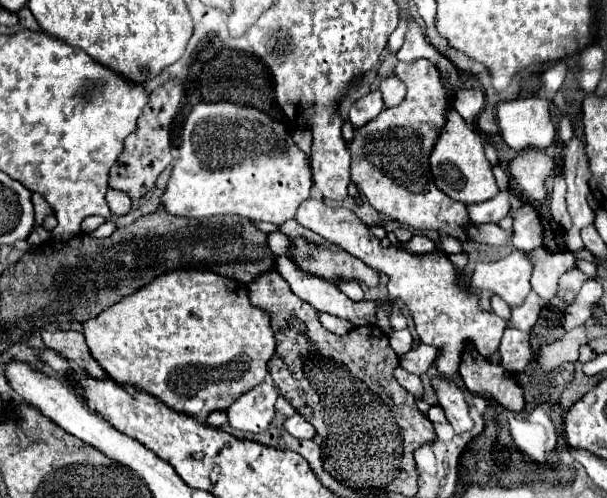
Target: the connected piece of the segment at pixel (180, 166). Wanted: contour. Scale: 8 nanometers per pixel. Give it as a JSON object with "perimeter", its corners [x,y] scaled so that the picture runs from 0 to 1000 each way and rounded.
{"perimeter":[[[328,207],[308,235],[301,255],[301,283],[295,295],[298,311],[282,339],[275,380],[265,396],[265,412],[275,428],[328,440],[351,432],[394,432],[410,444],[470,448],[486,440],[489,412],[509,400],[516,355],[509,339],[509,315],[486,291],[476,259],[446,239],[440,227],[394,207]]]}

